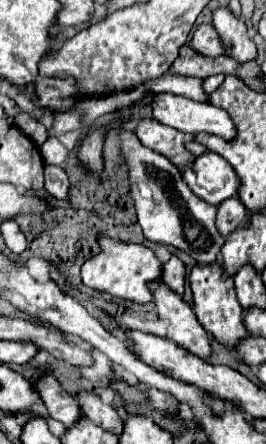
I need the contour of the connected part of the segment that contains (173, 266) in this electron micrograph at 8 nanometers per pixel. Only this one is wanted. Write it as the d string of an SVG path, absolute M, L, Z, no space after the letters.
M172 256L164 264L164 284L172 288L178 296L184 294L184 284L186 284L186 268L178 256Z

